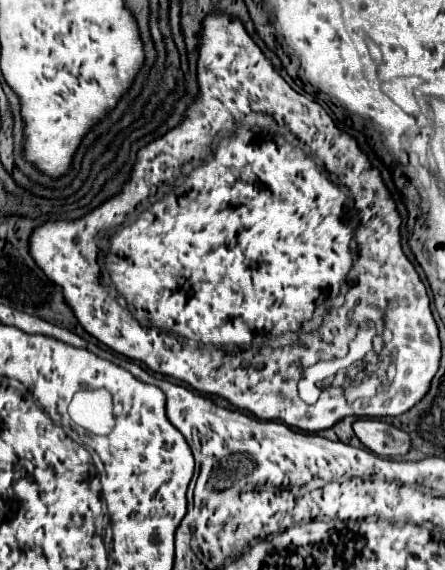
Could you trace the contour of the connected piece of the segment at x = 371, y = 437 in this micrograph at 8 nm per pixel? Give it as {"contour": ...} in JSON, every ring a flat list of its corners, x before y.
{"contour":[[356,419,352,429,356,437,376,455,404,455,410,449,410,437,396,427,390,427,388,423,374,419]]}

